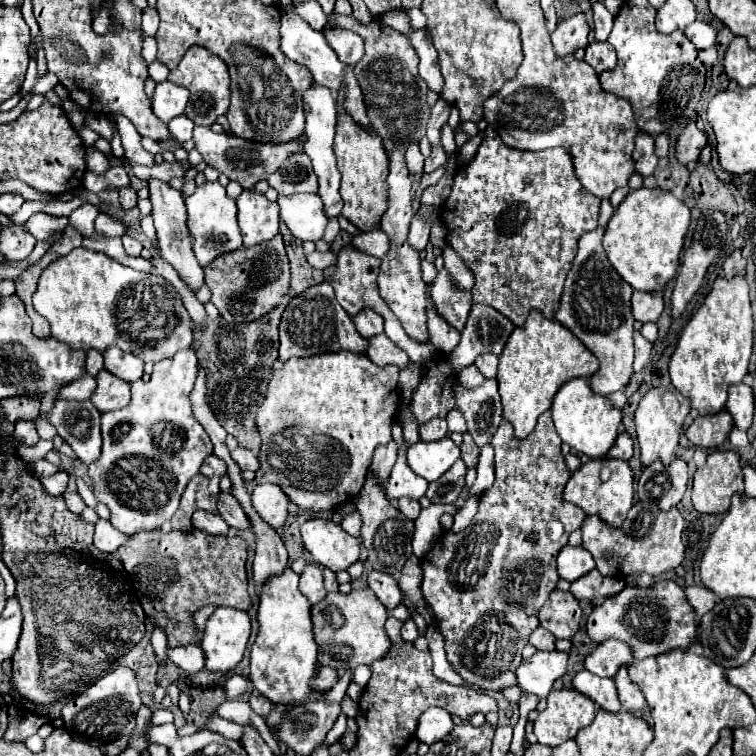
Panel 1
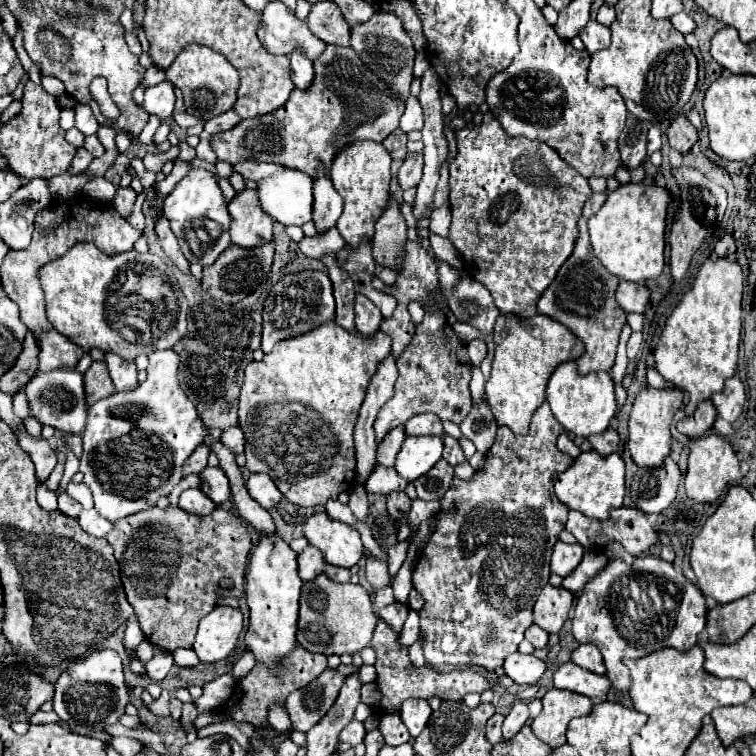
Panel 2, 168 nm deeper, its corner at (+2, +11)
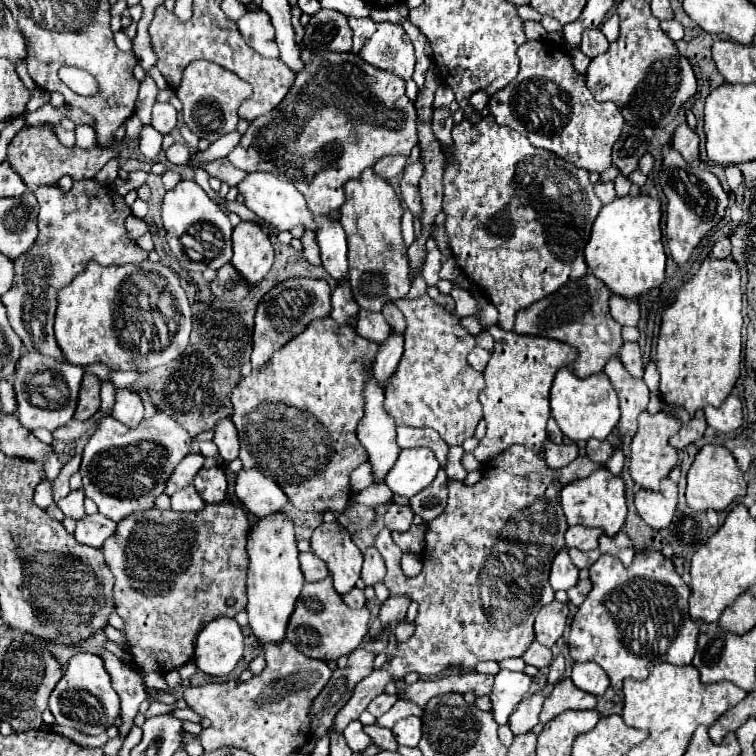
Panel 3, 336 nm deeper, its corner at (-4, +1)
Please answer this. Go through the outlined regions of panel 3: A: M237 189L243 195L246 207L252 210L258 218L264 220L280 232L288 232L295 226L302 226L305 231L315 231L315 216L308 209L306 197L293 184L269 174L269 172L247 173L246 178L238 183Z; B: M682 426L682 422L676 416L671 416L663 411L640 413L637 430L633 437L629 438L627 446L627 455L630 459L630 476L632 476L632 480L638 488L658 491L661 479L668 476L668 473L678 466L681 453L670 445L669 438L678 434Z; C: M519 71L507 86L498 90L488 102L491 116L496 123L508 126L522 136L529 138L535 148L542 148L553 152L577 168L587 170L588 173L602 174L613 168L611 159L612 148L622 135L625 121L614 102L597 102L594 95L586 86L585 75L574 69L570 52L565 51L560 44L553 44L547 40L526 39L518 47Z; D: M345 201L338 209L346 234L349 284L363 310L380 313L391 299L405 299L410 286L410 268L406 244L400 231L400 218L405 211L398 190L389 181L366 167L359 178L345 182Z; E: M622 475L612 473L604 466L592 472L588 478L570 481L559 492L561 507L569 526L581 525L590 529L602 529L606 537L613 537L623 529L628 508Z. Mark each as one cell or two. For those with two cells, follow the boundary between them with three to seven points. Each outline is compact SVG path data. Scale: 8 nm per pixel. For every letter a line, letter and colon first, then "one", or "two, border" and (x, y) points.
A: one
B: one
C: one
D: one
E: one

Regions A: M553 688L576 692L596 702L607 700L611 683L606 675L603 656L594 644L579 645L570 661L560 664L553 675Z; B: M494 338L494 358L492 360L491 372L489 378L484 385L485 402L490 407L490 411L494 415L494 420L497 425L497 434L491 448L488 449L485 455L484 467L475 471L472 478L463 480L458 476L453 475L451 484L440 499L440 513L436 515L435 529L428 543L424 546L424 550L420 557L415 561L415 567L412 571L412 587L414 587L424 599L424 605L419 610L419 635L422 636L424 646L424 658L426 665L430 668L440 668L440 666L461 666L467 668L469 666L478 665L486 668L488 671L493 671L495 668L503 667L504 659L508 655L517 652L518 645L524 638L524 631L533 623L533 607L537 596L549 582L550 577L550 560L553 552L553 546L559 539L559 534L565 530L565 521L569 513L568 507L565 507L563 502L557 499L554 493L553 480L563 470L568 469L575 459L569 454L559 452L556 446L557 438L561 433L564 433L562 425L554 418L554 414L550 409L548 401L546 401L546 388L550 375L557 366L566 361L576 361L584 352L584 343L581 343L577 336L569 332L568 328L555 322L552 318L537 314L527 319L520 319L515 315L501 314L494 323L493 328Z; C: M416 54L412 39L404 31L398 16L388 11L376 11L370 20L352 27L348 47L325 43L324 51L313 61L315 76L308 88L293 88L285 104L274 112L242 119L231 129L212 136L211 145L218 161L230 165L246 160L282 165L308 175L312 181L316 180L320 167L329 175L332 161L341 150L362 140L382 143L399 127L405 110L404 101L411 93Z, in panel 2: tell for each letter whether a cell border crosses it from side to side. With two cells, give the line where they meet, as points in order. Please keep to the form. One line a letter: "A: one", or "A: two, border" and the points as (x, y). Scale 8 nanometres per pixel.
A: two, border (570, 661), (597, 674), (605, 674)
B: two, border (547, 401), (532, 414), (528, 430), (524, 434), (516, 434), (507, 426), (497, 427)
C: two, border (349, 46), (355, 51), (359, 59), (383, 79), (403, 102)

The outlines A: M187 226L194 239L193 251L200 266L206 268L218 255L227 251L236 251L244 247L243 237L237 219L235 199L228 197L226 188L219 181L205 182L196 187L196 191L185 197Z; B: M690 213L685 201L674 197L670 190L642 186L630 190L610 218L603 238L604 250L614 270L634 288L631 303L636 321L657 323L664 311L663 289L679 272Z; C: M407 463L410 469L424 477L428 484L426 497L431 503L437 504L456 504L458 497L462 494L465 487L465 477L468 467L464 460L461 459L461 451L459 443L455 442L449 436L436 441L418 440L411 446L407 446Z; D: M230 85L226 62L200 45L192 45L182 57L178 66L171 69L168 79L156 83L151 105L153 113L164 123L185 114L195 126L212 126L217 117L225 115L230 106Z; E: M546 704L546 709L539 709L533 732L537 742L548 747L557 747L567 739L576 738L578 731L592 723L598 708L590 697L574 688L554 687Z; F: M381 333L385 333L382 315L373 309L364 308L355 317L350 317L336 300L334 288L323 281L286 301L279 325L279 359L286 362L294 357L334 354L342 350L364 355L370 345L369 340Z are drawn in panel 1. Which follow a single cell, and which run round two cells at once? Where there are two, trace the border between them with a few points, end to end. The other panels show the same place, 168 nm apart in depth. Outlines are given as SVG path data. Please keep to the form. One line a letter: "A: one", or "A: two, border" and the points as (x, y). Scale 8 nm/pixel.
A: one
B: two, border (634, 290), (648, 291), (662, 291)
C: two, border (460, 459), (439, 478), (429, 482)
D: two, border (168, 79), (187, 90), (189, 96), (184, 110), (185, 113)
E: one
F: two, border (353, 318), (352, 322), (355, 328), (364, 337), (369, 339)

